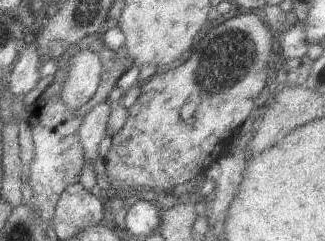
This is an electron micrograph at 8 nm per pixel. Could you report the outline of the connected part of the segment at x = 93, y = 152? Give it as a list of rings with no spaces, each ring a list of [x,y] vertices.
[[[108,100],[96,104],[84,116],[78,128],[79,138],[84,150],[86,162],[94,162],[98,158],[98,146],[106,135],[106,124],[112,110],[112,103]]]

